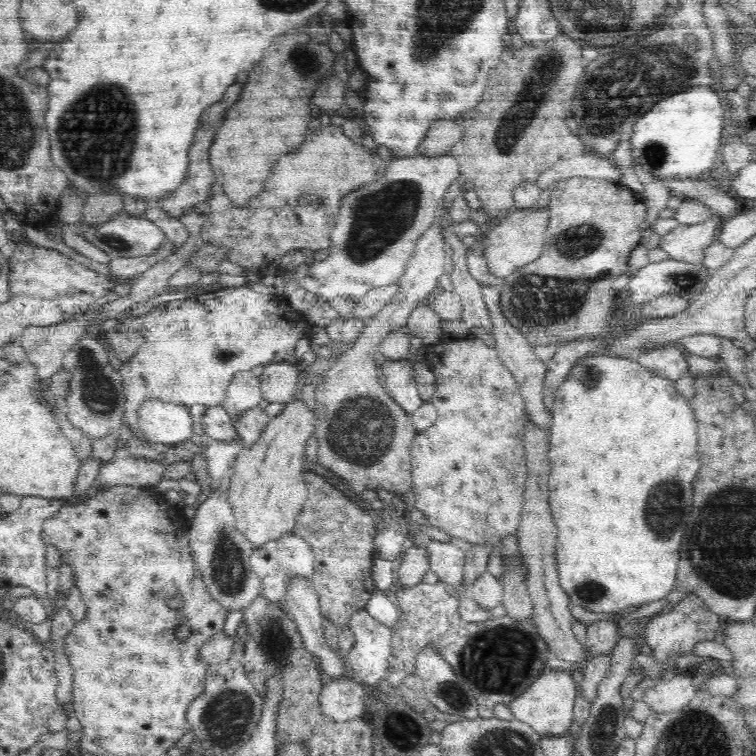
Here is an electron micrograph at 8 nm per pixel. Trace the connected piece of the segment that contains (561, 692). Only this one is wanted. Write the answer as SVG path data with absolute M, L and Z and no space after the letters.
M545 668L541 675L508 705L515 719L528 724L542 737L556 737L566 734L574 725L574 700L576 683L568 671Z

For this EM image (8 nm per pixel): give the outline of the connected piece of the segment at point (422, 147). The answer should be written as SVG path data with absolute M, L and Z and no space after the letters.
M438 120L432 122L426 136L418 145L417 154L432 157L447 154L462 138L464 126L458 120Z

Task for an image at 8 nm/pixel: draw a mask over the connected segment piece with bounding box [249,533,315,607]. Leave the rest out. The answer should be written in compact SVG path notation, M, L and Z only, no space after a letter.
M296 533L283 534L276 540L266 542L265 545L256 547L250 556L250 568L260 577L263 592L261 593L272 603L282 606L285 602L287 582L294 576L308 577L311 580L314 574L315 556L310 545Z

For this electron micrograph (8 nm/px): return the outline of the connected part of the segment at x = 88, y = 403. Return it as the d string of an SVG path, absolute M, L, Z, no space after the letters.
M86 336L72 346L62 358L63 369L71 374L68 383L68 396L63 399L62 409L66 412L70 424L78 428L90 440L106 438L123 425L126 393L120 372L116 372L108 361L110 349L100 339Z

